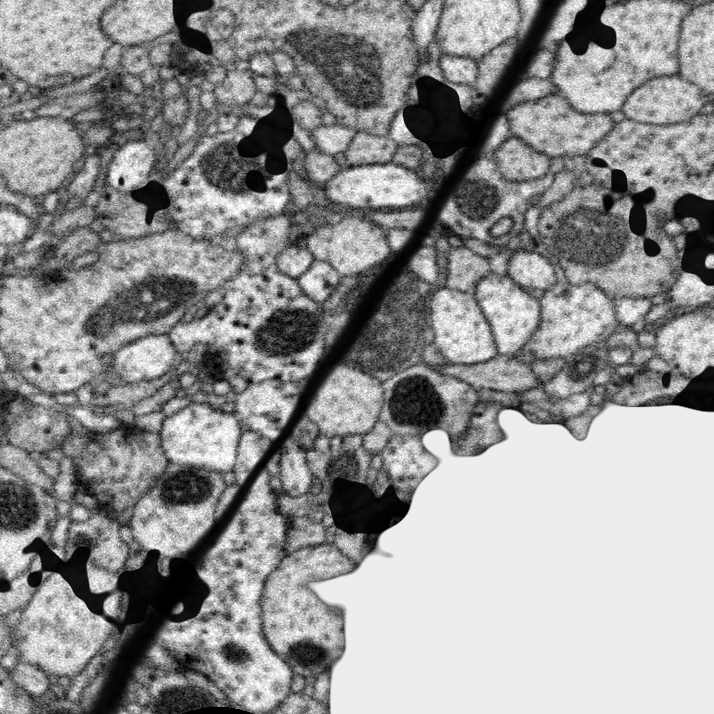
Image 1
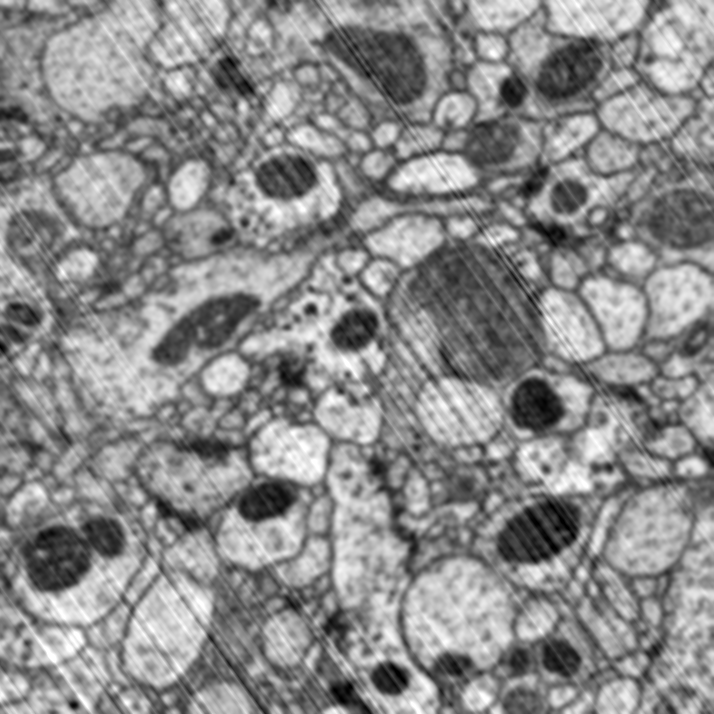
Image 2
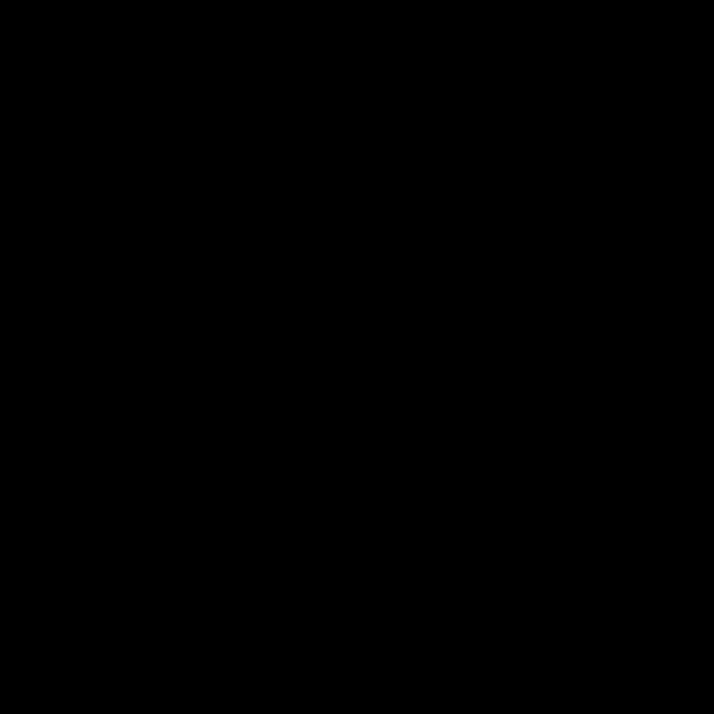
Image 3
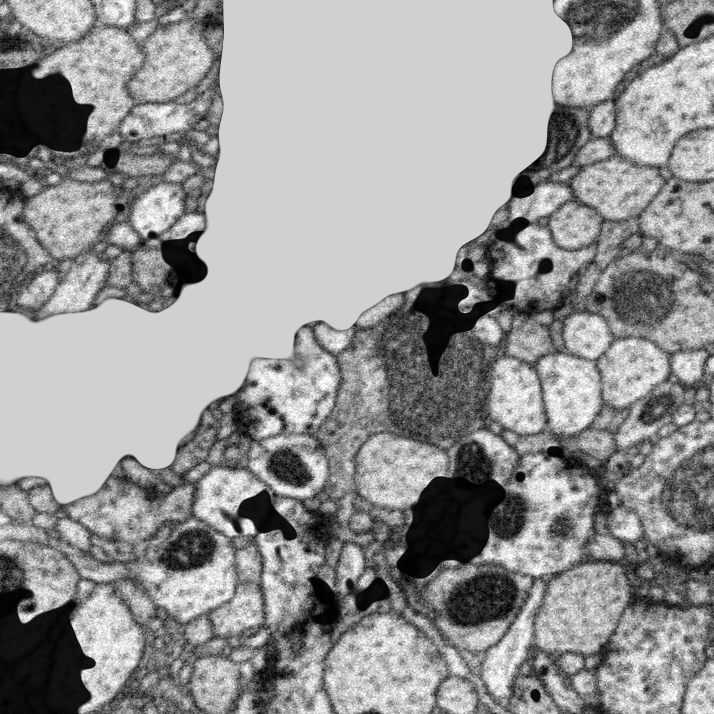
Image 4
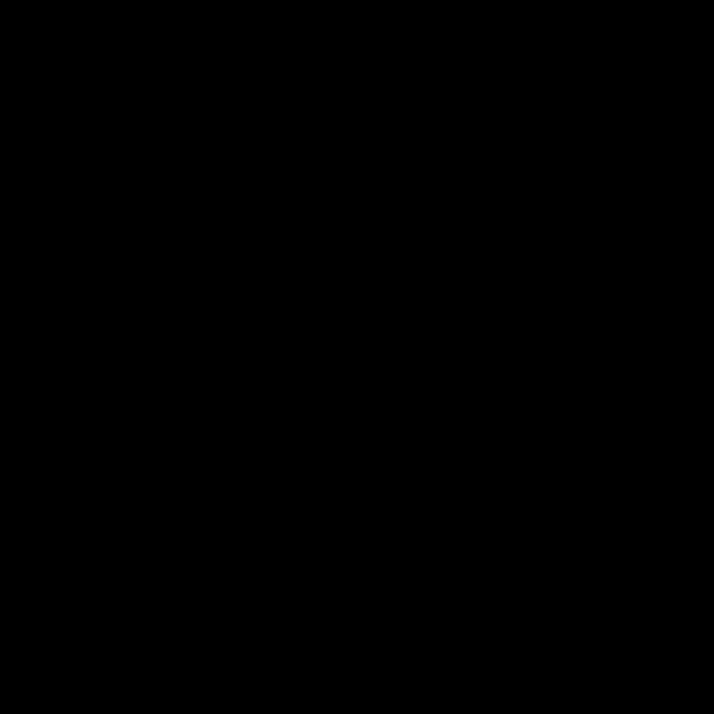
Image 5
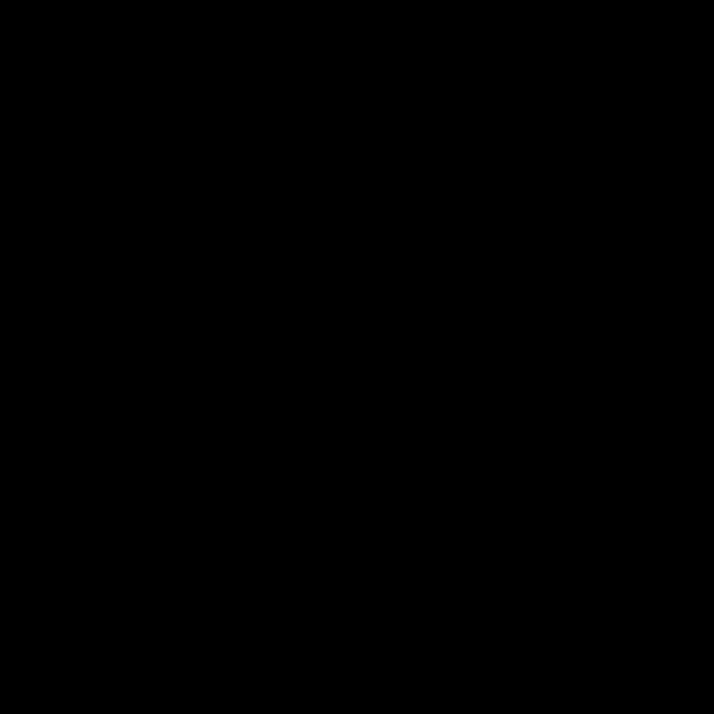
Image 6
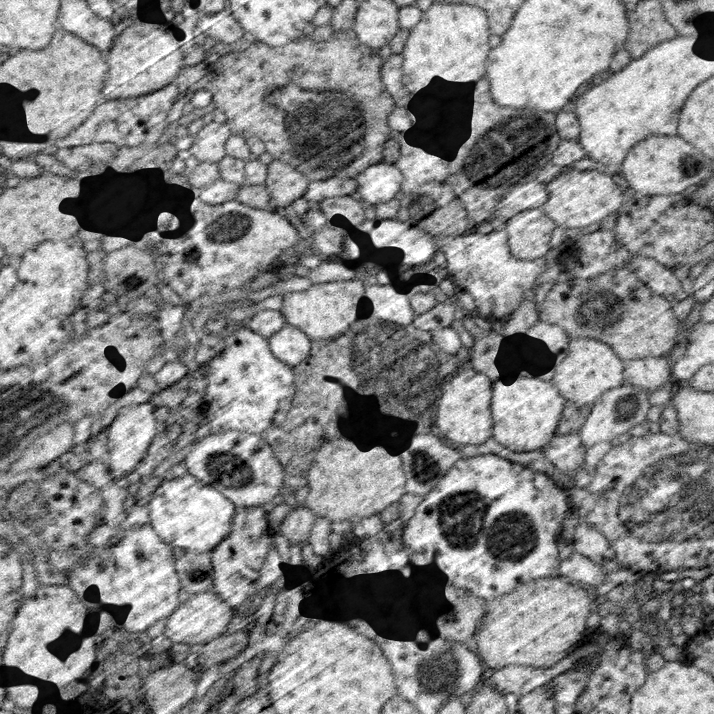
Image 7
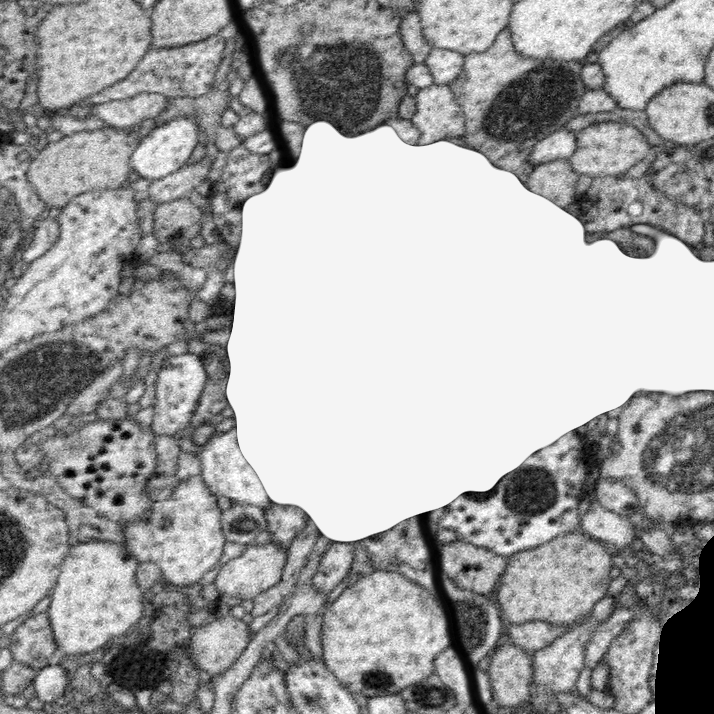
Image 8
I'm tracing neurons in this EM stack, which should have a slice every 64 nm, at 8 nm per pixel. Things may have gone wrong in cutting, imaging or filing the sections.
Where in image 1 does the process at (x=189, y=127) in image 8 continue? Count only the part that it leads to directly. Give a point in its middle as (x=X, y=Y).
(x=128, y=172)

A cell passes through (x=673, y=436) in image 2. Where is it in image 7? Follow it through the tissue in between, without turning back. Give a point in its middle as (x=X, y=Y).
(x=588, y=541)

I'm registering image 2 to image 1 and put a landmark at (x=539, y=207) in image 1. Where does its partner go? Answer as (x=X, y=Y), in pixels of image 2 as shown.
(x=628, y=196)

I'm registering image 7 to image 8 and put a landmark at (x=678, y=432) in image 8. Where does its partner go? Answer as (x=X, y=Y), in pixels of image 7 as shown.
(x=658, y=480)

